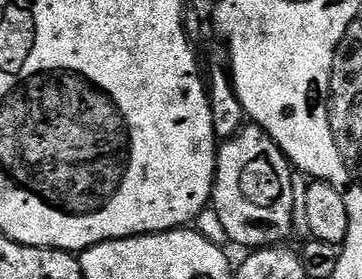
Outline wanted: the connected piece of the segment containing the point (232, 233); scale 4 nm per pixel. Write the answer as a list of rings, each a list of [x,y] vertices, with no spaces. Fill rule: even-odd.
[[[250,123],[218,147],[218,162],[214,172],[214,196],[212,207],[228,231],[231,241],[240,243],[248,250],[278,247],[294,231],[293,217],[293,179],[292,166],[280,151],[278,144],[258,125]]]

